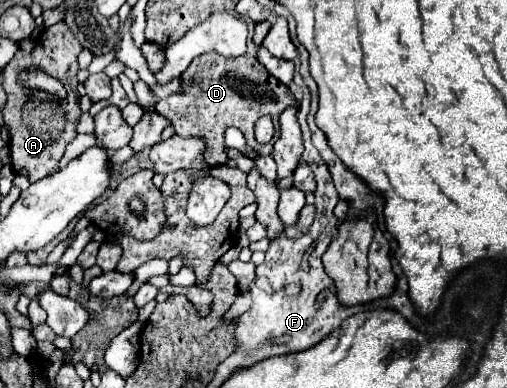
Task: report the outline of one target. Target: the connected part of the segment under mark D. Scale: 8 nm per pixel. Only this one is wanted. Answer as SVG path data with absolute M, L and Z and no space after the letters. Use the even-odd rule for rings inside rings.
M245 19L249 29L247 38L247 53L237 57L237 59L225 59L215 52L203 54L196 57L191 65L187 67L183 75L183 89L179 95L173 95L167 99L167 105L155 105L155 109L165 115L171 125L175 127L177 135L181 137L205 137L207 139L207 151L205 159L211 165L225 165L225 141L223 133L227 127L237 127L251 149L255 149L259 155L269 155L275 141L279 139L279 115L285 107L295 105L295 97L289 91L287 85L277 83L265 67L257 61L255 55L255 44L252 41L255 23L250 19ZM269 115L275 123L275 135L269 143L259 143L253 135L255 123L263 117Z

